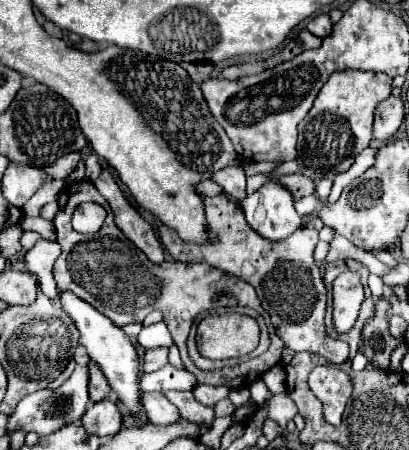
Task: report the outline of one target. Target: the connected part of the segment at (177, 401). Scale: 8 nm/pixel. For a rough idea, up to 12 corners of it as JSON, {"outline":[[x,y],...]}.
{"outline":[[169,391],[179,415],[211,427],[215,413],[199,403],[193,391]]}

